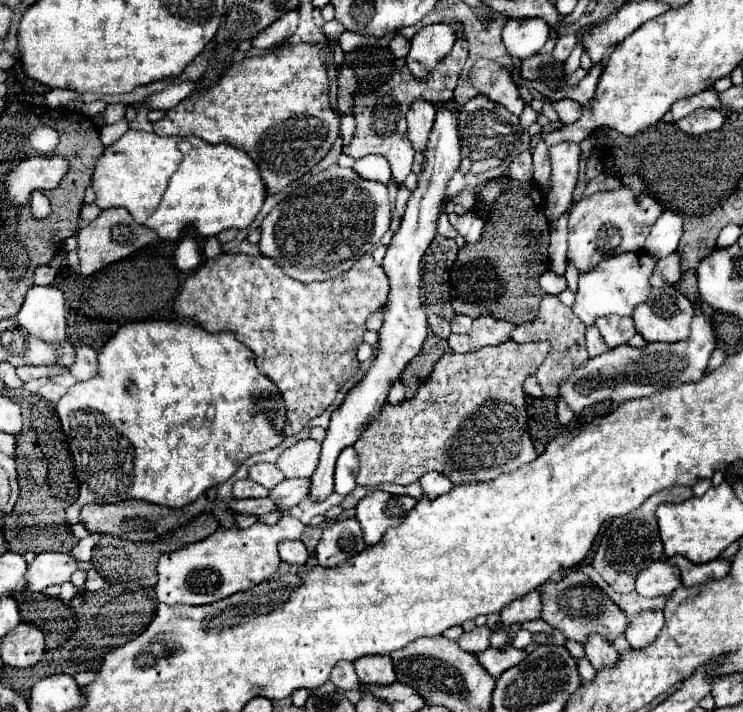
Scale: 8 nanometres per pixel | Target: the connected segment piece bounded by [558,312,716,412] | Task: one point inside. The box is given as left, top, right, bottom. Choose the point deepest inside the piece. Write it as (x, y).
(624, 373)

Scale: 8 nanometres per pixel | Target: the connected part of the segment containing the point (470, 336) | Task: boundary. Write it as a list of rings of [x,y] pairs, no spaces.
[[[480,316],[480,318],[474,318],[468,334],[460,334],[460,336],[452,334],[448,338],[448,344],[454,352],[460,352],[460,354],[476,352],[482,346],[494,346],[494,344],[502,344],[504,340],[508,340],[514,326],[516,324],[506,322],[506,320],[496,320],[492,316]]]

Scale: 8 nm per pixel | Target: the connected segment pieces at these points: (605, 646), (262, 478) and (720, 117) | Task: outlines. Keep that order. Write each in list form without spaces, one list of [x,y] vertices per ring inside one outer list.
[[[590,634],[588,640],[584,642],[584,654],[590,660],[590,664],[598,670],[598,668],[608,668],[616,664],[618,652],[612,646],[612,642],[608,642],[604,636],[600,634]]]
[[[254,464],[250,468],[248,478],[262,484],[262,486],[266,486],[268,490],[272,490],[274,486],[278,486],[280,482],[286,480],[286,476],[274,464]]]
[[[698,110],[692,112],[690,116],[678,120],[678,128],[684,130],[686,134],[704,134],[704,132],[712,132],[712,130],[720,130],[724,122],[724,114],[718,110]]]

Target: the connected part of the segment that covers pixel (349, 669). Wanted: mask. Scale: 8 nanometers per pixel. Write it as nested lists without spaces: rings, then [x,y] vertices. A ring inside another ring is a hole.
[[[340,660],[334,670],[332,670],[332,676],[330,680],[340,688],[340,690],[354,690],[358,688],[358,676],[356,676],[356,670],[354,670],[354,664],[352,662],[346,662],[346,660]]]

